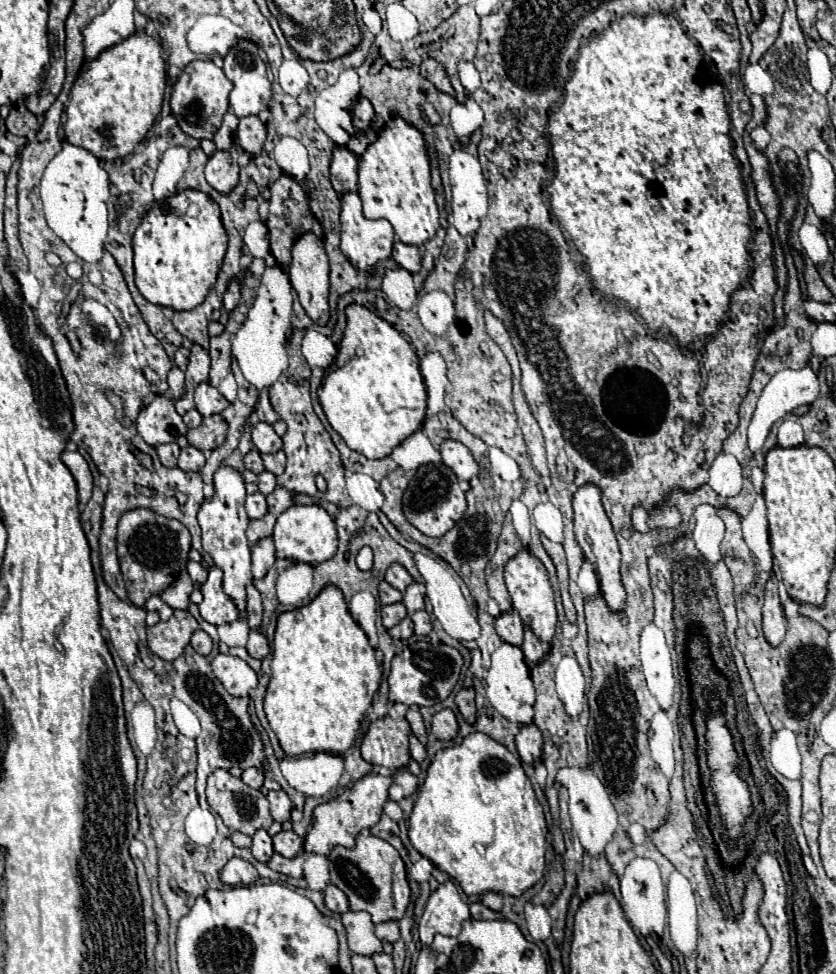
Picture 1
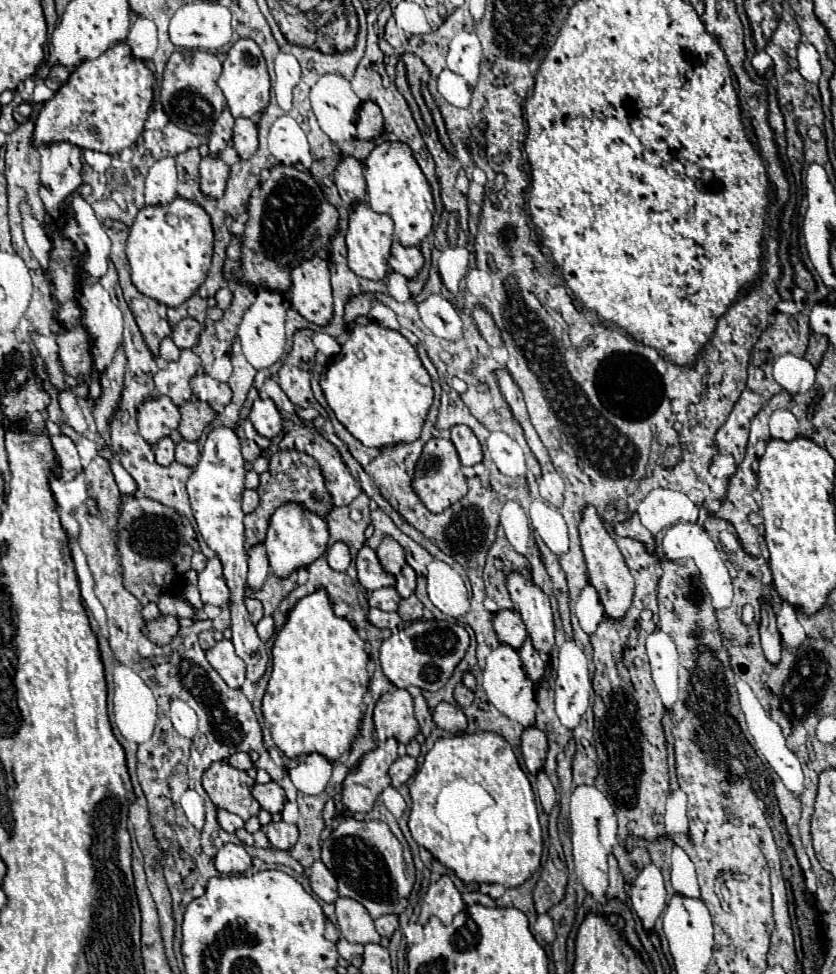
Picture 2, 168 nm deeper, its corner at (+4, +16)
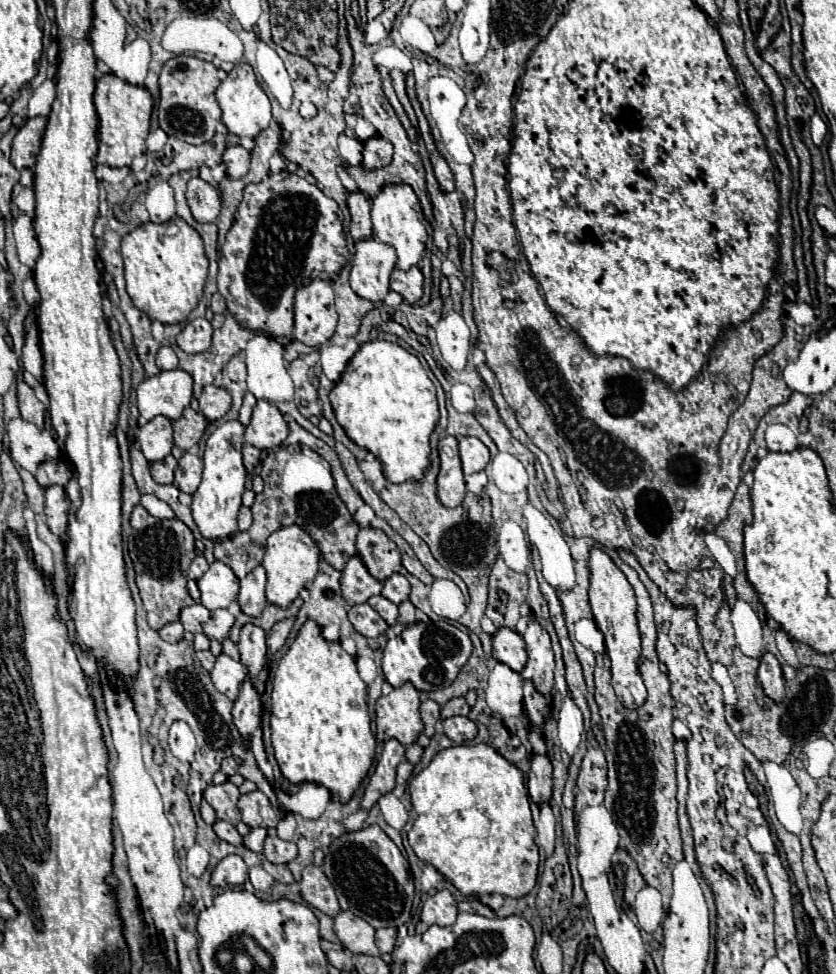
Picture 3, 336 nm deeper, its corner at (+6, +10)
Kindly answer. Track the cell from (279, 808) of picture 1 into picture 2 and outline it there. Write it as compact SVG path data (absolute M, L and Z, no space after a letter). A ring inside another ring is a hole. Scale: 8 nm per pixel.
M276 782L254 784L250 792L258 800L258 804L260 804L262 810L266 810L270 814L282 812L282 806L284 806L284 790Z

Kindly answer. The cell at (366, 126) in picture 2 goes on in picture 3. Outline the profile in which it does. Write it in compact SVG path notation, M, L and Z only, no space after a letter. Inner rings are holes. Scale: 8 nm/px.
M374 136L374 138L370 138L370 140L364 142L362 156L364 156L362 164L366 168L386 166L386 162L390 162L390 158L392 158L392 142L388 138Z

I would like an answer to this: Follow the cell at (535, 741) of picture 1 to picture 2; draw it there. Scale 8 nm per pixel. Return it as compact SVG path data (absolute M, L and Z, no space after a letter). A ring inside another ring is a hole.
M534 726L526 728L522 732L522 754L524 754L526 768L532 776L536 776L544 768L546 752L548 752L548 744L546 744L544 732Z

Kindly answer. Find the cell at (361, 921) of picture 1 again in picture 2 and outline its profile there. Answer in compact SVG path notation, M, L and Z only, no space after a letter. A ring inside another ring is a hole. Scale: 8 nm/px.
M352 898L336 900L336 918L342 936L352 944L368 944L380 942L380 934L374 928L374 920L366 912L366 908Z

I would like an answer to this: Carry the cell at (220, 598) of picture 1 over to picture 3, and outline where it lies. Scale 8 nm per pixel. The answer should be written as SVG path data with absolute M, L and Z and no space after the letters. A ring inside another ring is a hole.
M216 560L214 564L210 564L208 572L198 580L198 588L202 594L200 602L208 610L228 608L230 602L238 596L238 578L226 564Z

